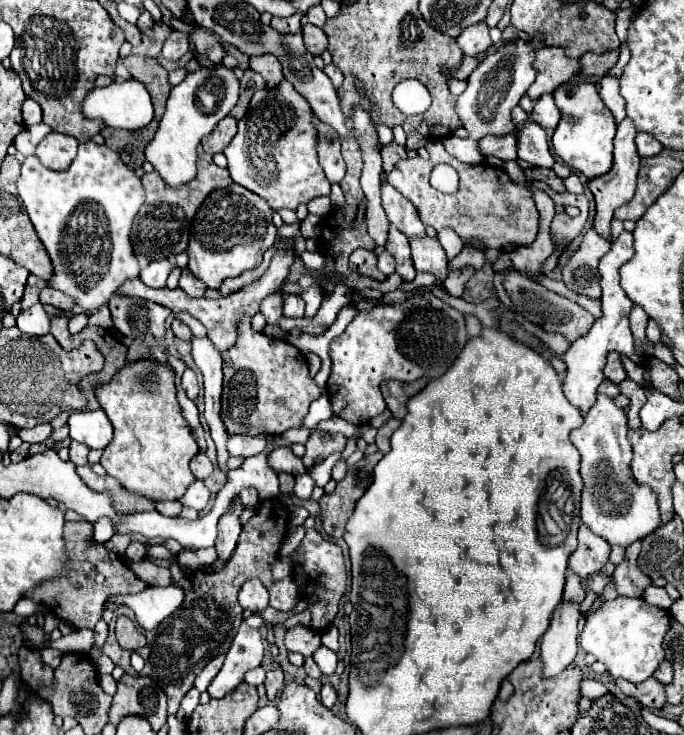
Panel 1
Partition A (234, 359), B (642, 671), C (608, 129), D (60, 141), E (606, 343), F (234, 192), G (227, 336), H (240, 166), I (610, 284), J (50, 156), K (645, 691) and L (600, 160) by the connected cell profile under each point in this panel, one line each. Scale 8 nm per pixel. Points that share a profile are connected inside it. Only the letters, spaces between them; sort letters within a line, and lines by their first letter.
A
B
C L
D J
E I
F
G
H
K

